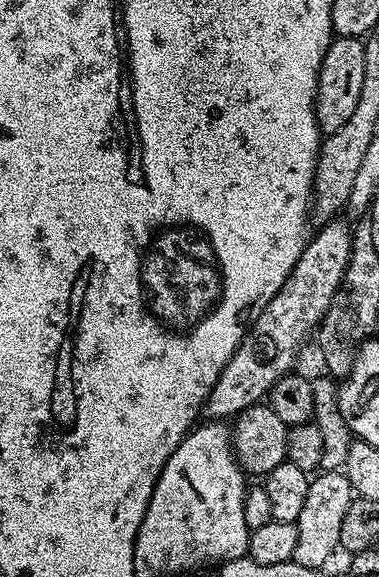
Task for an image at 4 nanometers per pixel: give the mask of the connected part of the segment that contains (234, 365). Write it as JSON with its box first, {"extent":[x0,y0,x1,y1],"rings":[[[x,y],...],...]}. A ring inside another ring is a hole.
{"extent":[203,217,353,421],"rings":[[[341,217],[330,219],[317,230],[295,263],[295,269],[291,269],[283,289],[271,297],[263,313],[259,313],[235,349],[231,361],[227,361],[219,373],[219,381],[215,381],[211,393],[205,399],[203,415],[206,420],[225,421],[262,402],[275,381],[294,370],[293,362],[305,338],[308,335],[310,338],[321,326],[321,319],[327,313],[345,276],[353,248],[353,232],[350,224]]]}

